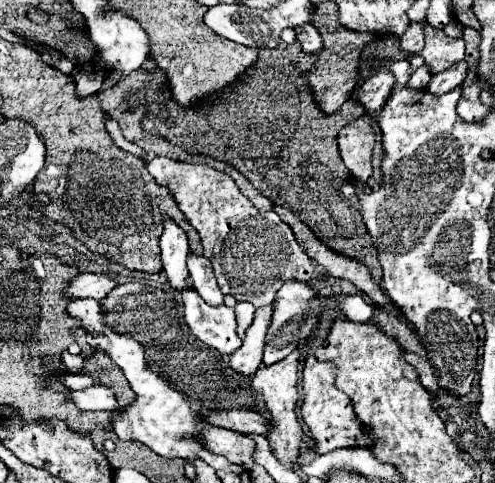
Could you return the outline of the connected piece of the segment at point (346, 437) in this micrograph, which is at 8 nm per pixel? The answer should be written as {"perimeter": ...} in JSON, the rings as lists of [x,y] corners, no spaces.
{"perimeter":[[[308,356],[304,362],[304,402],[302,402],[302,420],[308,426],[312,436],[312,450],[316,454],[328,454],[336,448],[352,448],[352,446],[370,446],[372,436],[366,434],[358,418],[354,416],[354,408],[350,398],[334,386],[334,366],[326,366],[326,362],[318,362],[316,356]]]}

